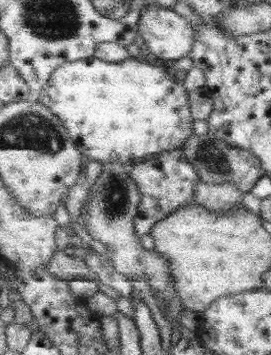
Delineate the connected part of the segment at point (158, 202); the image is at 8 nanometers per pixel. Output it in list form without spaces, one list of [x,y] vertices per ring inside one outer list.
[[[182,149],[152,154],[152,156],[146,157],[146,160],[132,165],[130,175],[138,181],[138,187],[142,193],[140,214],[134,222],[138,237],[149,234],[157,222],[164,221],[177,208],[196,204],[194,187],[198,186],[201,178],[198,176],[198,170],[186,158]]]

